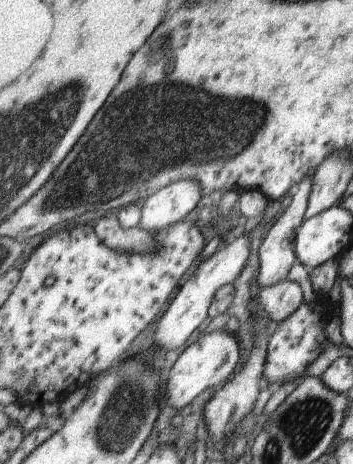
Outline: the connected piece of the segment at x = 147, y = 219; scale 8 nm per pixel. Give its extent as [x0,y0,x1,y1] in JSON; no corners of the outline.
[141,178,205,232]

